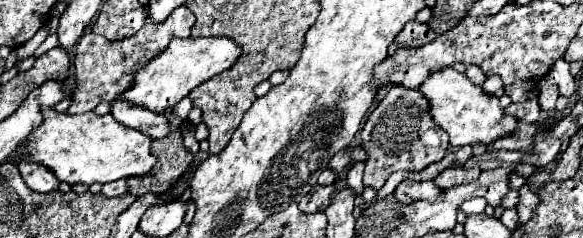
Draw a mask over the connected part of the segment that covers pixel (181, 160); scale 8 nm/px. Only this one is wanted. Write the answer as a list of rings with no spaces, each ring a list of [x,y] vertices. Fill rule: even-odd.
[[[165,115],[169,119],[171,131],[163,139],[153,139],[151,153],[155,155],[157,163],[145,177],[129,177],[127,189],[129,193],[141,197],[145,193],[165,193],[171,189],[187,171],[193,161],[193,155],[185,151],[181,125],[183,121],[175,115]]]

